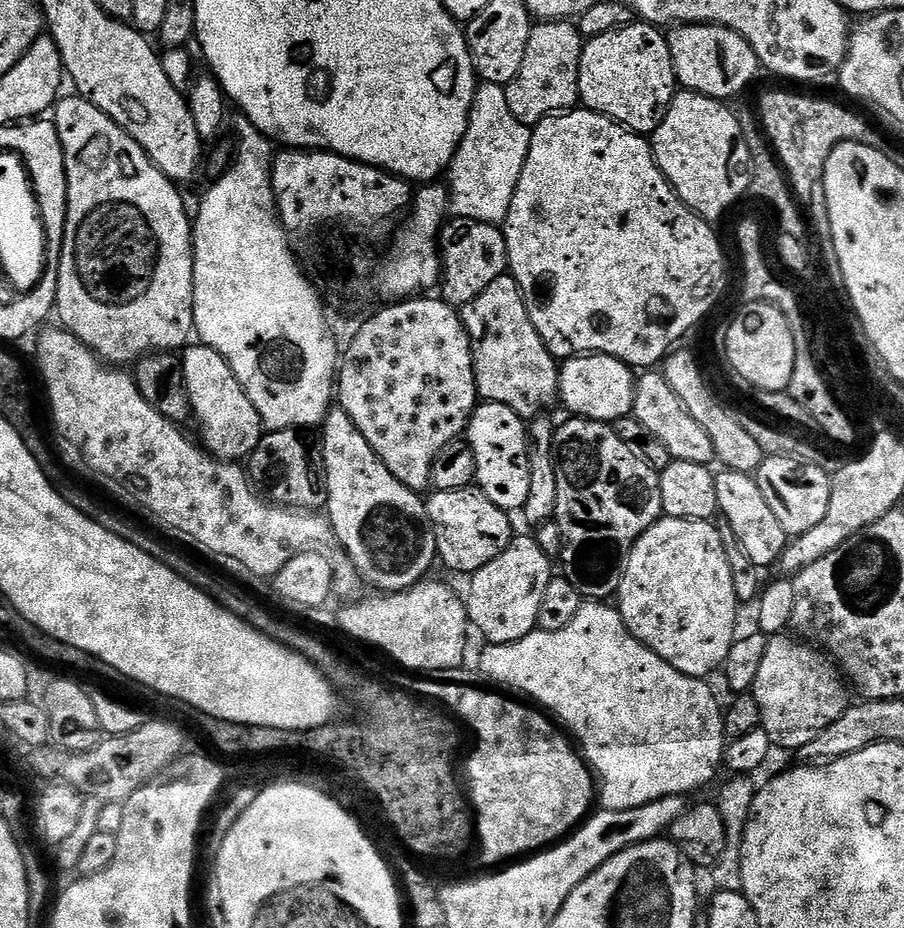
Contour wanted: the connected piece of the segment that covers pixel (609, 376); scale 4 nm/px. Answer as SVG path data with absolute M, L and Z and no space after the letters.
M570 356L560 364L559 403L569 408L573 417L582 420L597 420L603 424L615 425L623 416L632 415L634 398L636 397L637 373L626 362L609 356Z

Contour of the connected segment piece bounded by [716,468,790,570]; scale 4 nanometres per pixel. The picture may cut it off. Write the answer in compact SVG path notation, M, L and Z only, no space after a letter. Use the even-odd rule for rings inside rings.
M724 468L716 472L716 489L719 515L724 515L723 523L728 524L730 530L734 530L734 538L738 538L742 550L746 550L746 558L750 558L750 562L761 570L767 569L767 564L775 565L784 555L790 538L786 530L782 530L782 522L774 518L774 510L770 510L762 490L758 490L755 475Z

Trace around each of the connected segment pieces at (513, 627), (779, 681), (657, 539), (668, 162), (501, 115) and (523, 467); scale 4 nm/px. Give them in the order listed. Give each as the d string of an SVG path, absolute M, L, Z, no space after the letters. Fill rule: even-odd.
M517 535L510 542L510 546L506 546L506 550L502 550L502 554L494 558L494 562L486 562L482 570L471 573L469 580L472 581L468 584L468 592L466 591L469 625L475 631L477 628L485 636L488 644L518 642L526 638L526 634L537 631L538 609L542 603L542 594L546 586L550 586L554 575L552 566L554 560L542 552L542 547L531 535Z
M781 634L768 637L766 655L762 657L762 666L758 670L758 678L754 678L750 695L758 702L760 727L766 730L773 747L795 752L836 721L849 707L850 699L839 669L815 647L787 636Z
M667 515L650 525L624 562L618 607L630 634L654 650L658 658L670 662L674 670L687 676L711 677L711 672L723 665L726 654L730 654L732 641L738 636L734 578L730 578L730 562L726 562L719 527L711 519L687 520Z
M677 91L672 105L666 110L666 118L662 118L662 122L650 136L656 165L662 170L680 201L697 216L709 222L722 219L743 196L749 195L751 186L750 150L747 148L746 138L743 137L737 113L728 107L727 103L712 100L697 92Z
M481 83L477 87L468 129L446 173L453 217L474 218L474 222L497 226L503 225L508 217L518 178L522 178L522 166L526 166L532 128L514 118L504 90L503 84Z
M477 403L476 411L468 419L466 429L468 445L474 450L476 484L499 508L523 509L530 494L530 458L528 457L528 430L526 421L510 406Z

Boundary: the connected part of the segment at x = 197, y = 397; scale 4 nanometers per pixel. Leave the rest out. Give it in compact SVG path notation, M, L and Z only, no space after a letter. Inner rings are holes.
M196 342L183 349L182 363L192 416L200 427L198 440L204 451L229 462L240 462L251 456L262 435L260 415L222 354L203 342Z

